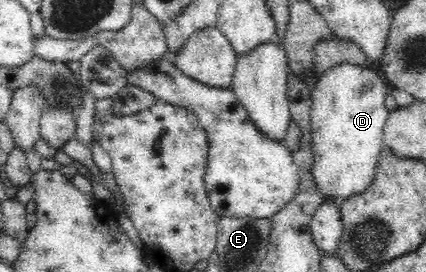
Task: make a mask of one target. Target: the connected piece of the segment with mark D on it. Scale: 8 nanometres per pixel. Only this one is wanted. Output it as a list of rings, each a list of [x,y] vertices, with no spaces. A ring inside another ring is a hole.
[[[342,62],[323,72],[315,87],[311,88],[310,123],[313,147],[313,177],[323,193],[323,197],[335,197],[342,201],[365,192],[374,181],[377,164],[384,149],[383,128],[389,118],[390,110],[385,105],[389,92],[388,84],[381,72],[373,65],[364,67]]]

